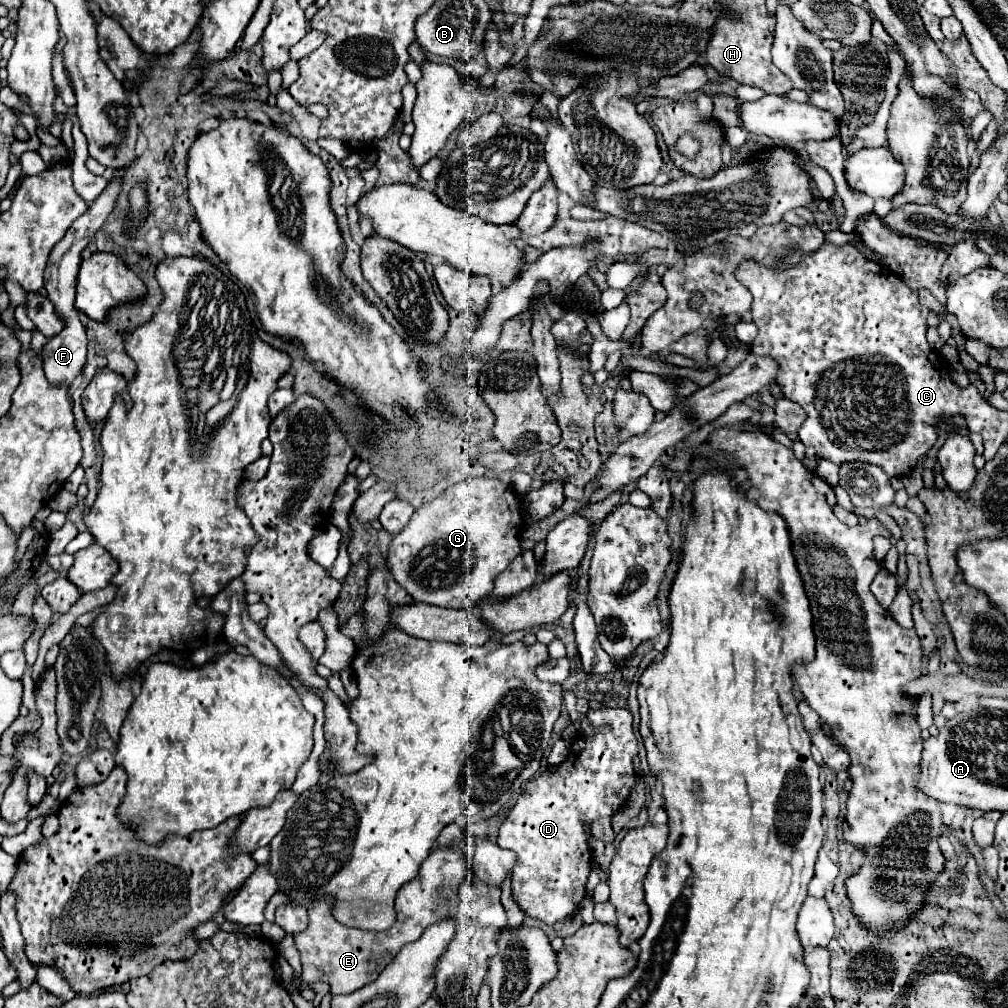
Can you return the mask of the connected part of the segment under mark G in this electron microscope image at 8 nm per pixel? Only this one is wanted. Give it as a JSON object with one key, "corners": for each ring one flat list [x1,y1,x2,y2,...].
{"corners":[[475,477,447,487,439,497,421,505,407,527,391,541,387,563,393,577,413,595,415,601,449,609,473,609,473,605,493,591,497,575,503,573,521,553,519,533,525,523,521,503,523,501,507,479]]}

